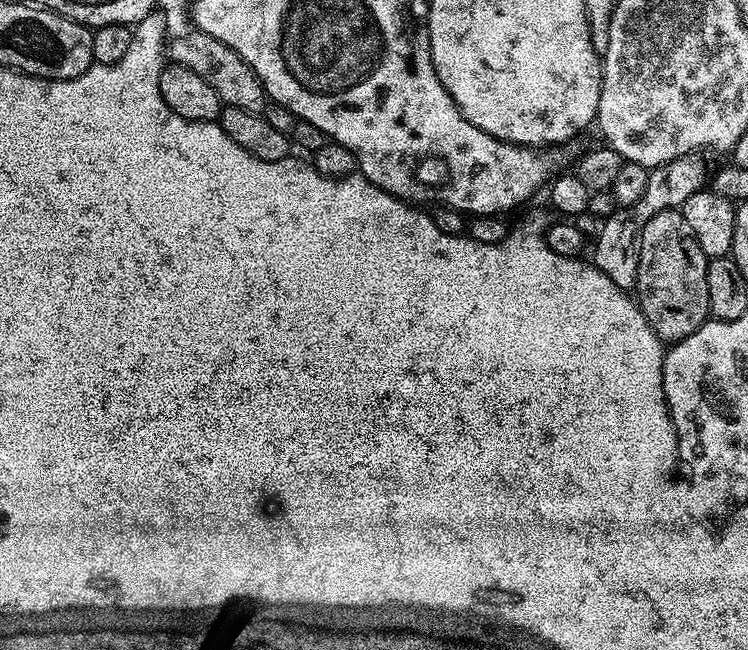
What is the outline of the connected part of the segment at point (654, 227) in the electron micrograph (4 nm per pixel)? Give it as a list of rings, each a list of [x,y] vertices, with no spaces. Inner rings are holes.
[[[675,208],[662,210],[662,214],[654,214],[654,218],[650,218],[650,222],[646,222],[646,226],[640,232],[638,247],[640,257],[636,271],[634,299],[640,306],[640,313],[647,318],[648,325],[662,342],[675,342],[694,334],[694,330],[701,328],[710,316],[706,294],[706,270],[710,258],[690,234],[690,226],[686,226],[686,218]]]

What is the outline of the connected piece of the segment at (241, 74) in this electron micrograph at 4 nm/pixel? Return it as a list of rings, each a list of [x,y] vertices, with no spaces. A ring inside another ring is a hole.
[[[199,30],[191,31],[184,32],[181,36],[173,35],[167,41],[167,59],[173,64],[186,66],[186,70],[194,70],[194,74],[200,75],[205,82],[210,82],[210,86],[214,86],[214,90],[220,95],[221,105],[263,113],[266,103],[264,87],[252,67],[218,38],[210,38],[210,34]]]

